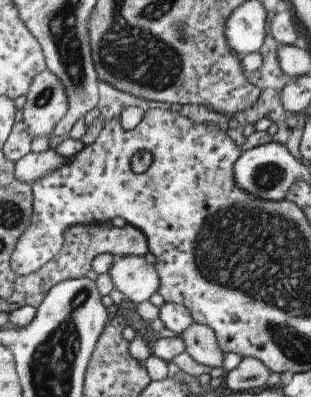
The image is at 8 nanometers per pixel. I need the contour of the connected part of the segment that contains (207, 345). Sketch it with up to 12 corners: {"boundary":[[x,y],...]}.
{"boundary":[[191,323],[178,336],[198,364],[223,367],[215,331]]}

